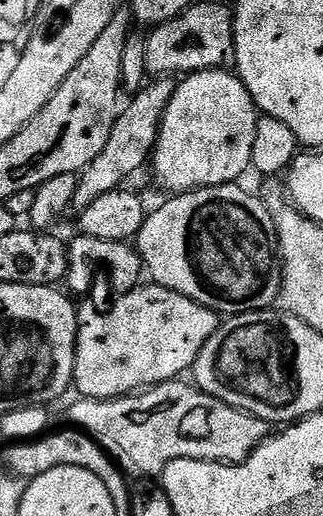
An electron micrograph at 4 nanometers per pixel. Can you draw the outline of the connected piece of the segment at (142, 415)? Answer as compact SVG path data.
M165 381L127 397L112 397L110 401L77 399L69 409L69 417L74 421L70 422L88 433L129 475L142 473L145 477L160 478L167 463L175 459L242 465L271 435L270 422L231 407L186 381Z

